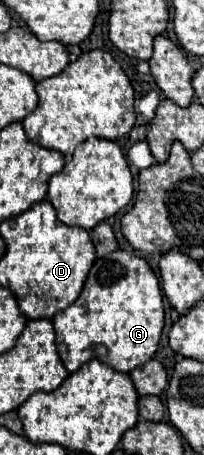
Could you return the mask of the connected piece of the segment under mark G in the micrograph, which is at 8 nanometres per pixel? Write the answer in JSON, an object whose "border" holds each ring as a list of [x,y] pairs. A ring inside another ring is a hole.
{"border":[[[117,250],[113,254],[97,258],[87,276],[83,292],[69,308],[65,308],[57,316],[53,316],[53,324],[55,324],[55,332],[57,332],[57,338],[55,338],[57,350],[69,372],[75,372],[79,366],[83,366],[85,362],[95,360],[95,358],[99,362],[115,368],[117,372],[131,372],[139,364],[145,364],[147,360],[153,358],[153,354],[157,352],[159,340],[161,340],[161,332],[165,326],[165,314],[163,314],[163,296],[161,296],[159,280],[155,276],[153,268],[147,264],[147,260],[139,258],[133,252]],[[97,346],[105,346],[107,354],[99,356],[95,352]]]}

